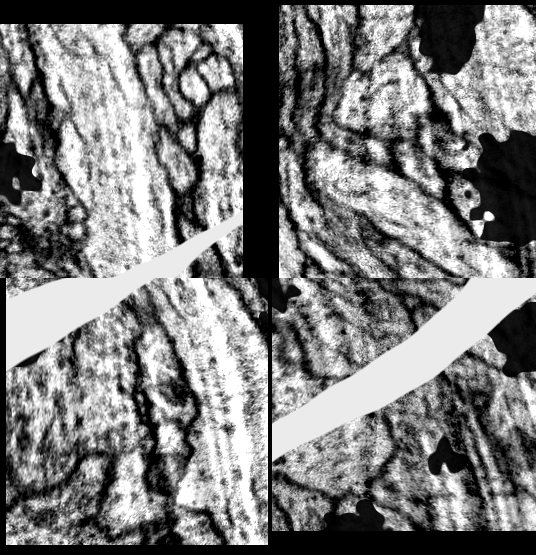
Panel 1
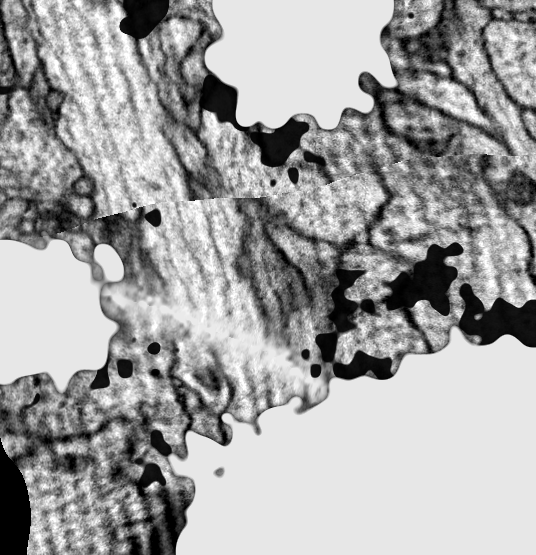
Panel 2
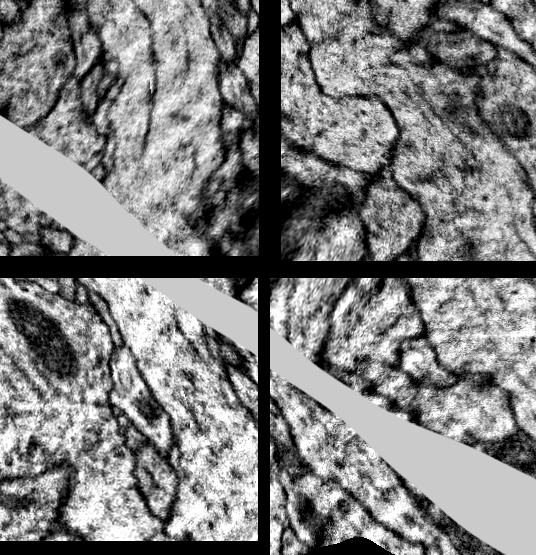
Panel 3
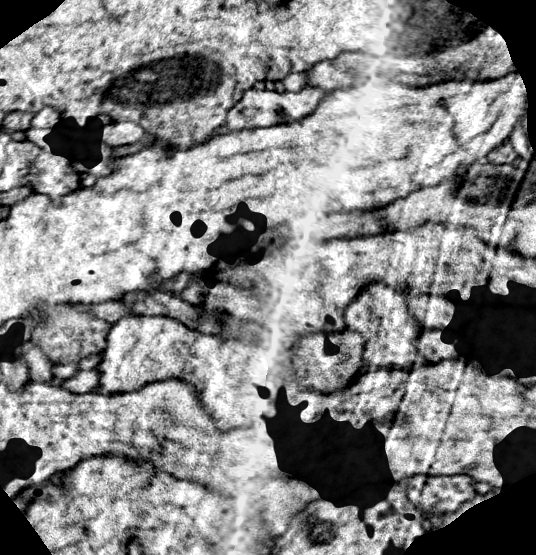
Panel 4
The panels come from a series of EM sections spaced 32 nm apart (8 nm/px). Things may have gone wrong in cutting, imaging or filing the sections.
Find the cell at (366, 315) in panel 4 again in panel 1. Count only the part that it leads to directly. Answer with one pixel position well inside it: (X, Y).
(385, 98)

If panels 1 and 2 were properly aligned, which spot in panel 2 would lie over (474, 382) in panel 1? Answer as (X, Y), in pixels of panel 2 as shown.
(428, 133)

